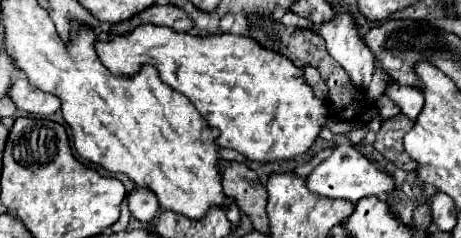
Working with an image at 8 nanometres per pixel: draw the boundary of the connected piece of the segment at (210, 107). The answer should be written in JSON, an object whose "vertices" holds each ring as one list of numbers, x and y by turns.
{"vertices":[[140,24,128,34,108,34,106,42,96,40,94,48,116,76,134,76,144,64,152,64,164,84,184,94,206,124,222,132,218,146,232,148,248,160,274,162,304,154,326,122,326,106,304,82,304,72,248,36,220,32,200,38,168,26]]}

